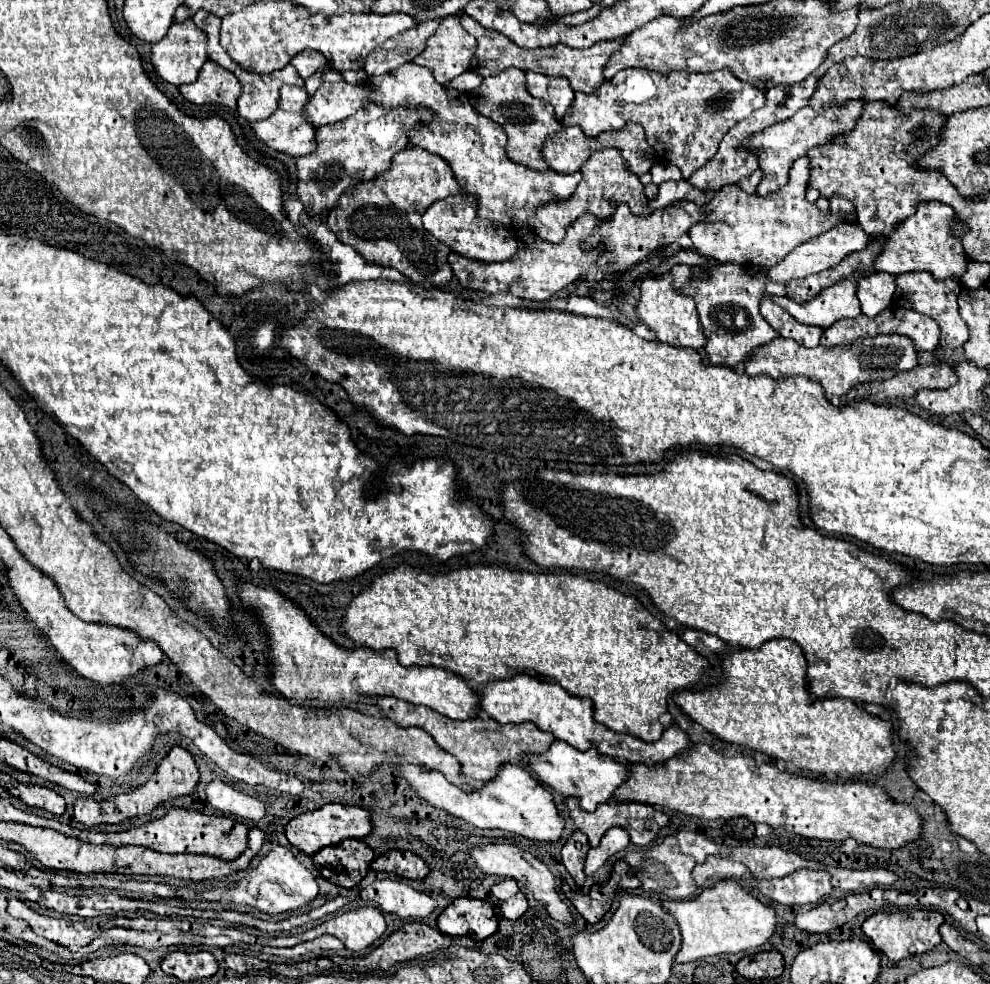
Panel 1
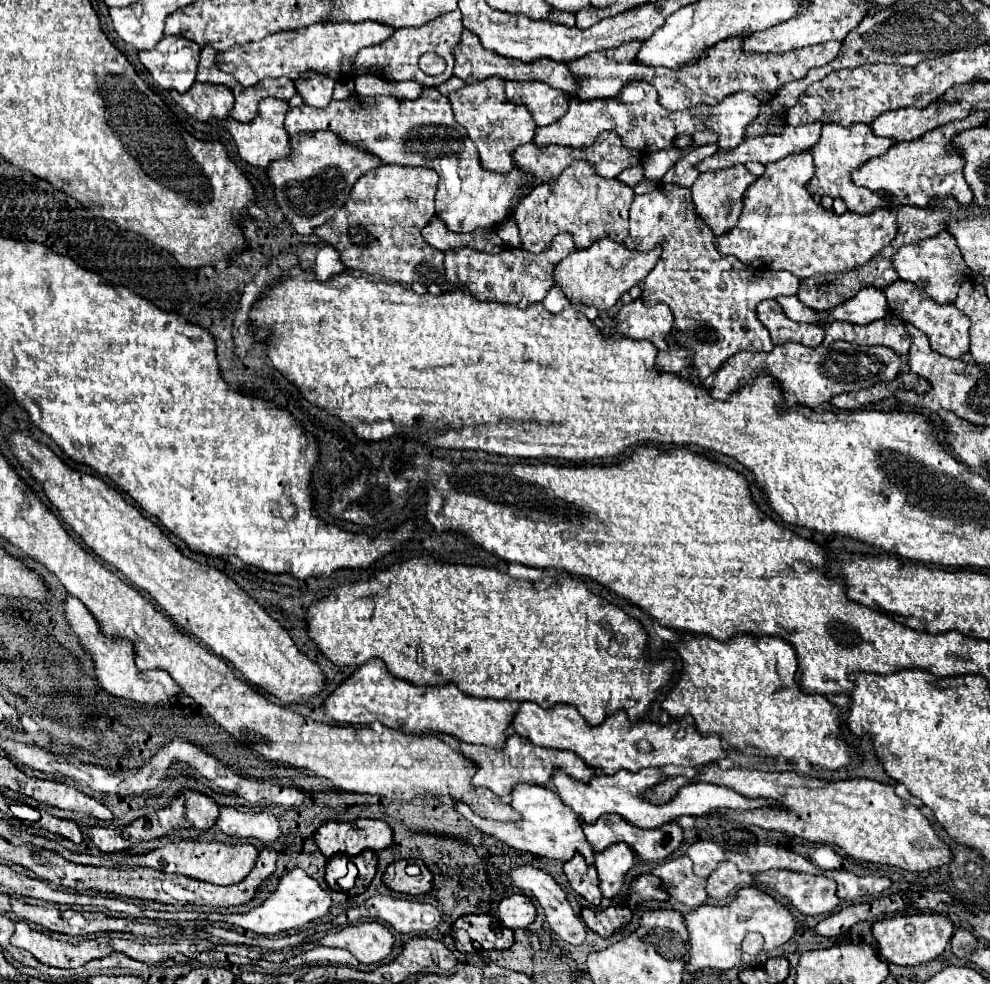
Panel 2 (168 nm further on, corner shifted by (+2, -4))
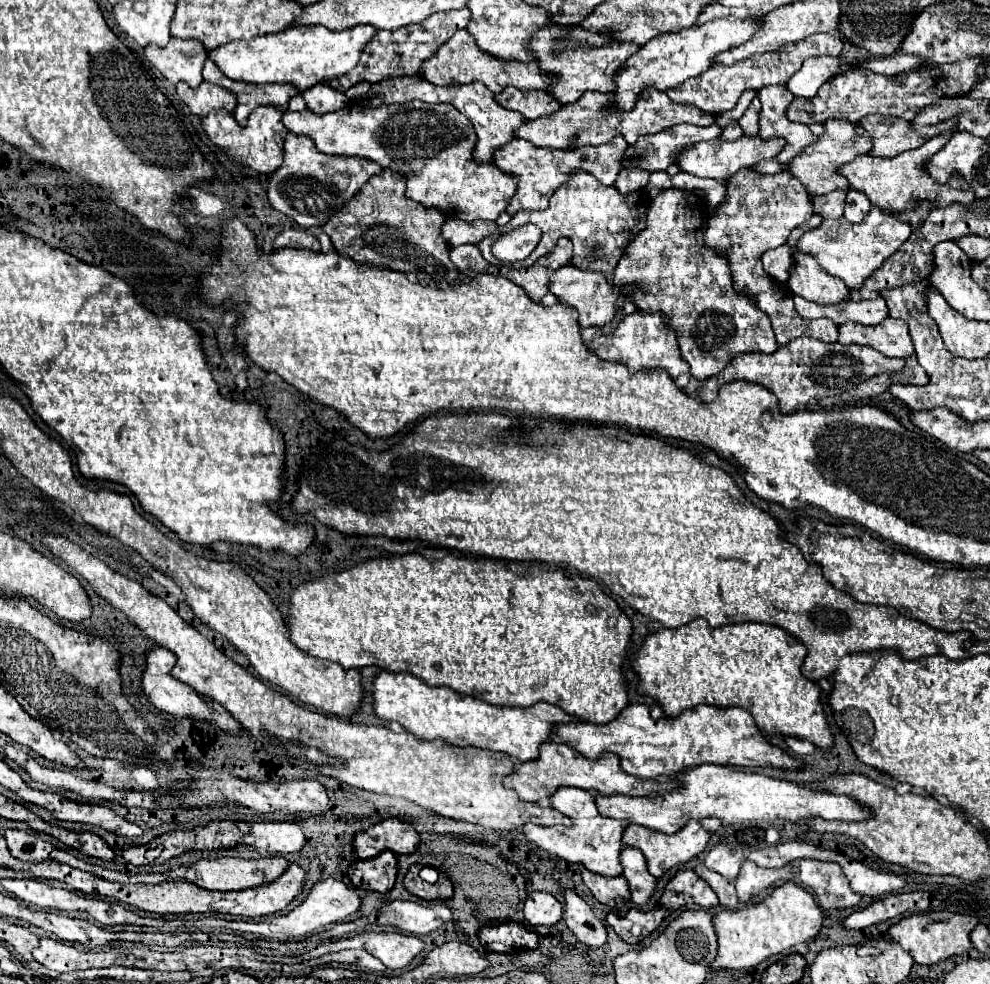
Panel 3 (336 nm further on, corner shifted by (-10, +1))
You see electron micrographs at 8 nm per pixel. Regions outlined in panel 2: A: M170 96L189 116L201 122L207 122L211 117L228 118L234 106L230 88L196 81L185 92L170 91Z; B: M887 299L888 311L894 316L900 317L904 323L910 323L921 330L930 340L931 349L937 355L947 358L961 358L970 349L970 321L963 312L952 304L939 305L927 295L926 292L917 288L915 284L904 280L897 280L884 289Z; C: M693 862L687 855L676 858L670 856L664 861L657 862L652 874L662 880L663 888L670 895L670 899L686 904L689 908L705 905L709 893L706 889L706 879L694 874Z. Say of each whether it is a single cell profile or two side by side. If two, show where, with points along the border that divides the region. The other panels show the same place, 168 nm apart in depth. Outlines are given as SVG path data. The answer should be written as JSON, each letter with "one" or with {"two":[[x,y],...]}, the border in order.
{"A":"one","B":"one","C":"one"}

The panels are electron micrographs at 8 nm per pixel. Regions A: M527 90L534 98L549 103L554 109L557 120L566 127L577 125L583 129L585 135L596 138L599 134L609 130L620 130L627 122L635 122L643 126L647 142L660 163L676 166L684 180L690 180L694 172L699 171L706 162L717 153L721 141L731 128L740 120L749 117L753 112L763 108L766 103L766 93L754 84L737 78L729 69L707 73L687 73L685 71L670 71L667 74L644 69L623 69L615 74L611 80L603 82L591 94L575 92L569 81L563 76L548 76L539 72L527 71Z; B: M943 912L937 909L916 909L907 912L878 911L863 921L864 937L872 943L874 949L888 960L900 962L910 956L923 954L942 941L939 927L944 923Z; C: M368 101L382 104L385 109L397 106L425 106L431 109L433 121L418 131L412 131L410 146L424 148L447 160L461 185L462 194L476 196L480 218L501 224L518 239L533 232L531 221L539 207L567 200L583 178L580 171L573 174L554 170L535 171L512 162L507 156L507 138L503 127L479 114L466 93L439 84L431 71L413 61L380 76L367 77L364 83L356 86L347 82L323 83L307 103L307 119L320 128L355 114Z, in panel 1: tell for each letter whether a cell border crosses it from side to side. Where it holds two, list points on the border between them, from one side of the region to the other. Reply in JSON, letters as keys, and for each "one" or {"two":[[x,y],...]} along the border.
{"A":{"two":[[575,92],[572,105],[563,121]]},"B":"one","C":"one"}

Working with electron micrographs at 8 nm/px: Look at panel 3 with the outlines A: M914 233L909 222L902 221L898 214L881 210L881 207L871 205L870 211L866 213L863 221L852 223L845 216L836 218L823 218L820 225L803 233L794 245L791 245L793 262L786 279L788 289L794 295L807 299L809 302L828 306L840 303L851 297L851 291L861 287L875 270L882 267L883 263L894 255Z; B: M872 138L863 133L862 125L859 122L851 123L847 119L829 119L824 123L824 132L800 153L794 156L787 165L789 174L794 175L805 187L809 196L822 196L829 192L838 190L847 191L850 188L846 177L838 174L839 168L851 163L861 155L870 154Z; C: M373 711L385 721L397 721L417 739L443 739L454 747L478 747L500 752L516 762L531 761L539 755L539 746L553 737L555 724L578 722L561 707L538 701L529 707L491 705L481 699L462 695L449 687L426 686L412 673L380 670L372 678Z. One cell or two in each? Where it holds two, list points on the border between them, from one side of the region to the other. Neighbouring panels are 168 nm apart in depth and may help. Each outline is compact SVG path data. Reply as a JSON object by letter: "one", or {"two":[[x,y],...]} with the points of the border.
{"A":{"two":[[792,254],[795,251],[810,254],[824,270],[833,276],[839,277],[851,290]]},"B":"one","C":"one"}

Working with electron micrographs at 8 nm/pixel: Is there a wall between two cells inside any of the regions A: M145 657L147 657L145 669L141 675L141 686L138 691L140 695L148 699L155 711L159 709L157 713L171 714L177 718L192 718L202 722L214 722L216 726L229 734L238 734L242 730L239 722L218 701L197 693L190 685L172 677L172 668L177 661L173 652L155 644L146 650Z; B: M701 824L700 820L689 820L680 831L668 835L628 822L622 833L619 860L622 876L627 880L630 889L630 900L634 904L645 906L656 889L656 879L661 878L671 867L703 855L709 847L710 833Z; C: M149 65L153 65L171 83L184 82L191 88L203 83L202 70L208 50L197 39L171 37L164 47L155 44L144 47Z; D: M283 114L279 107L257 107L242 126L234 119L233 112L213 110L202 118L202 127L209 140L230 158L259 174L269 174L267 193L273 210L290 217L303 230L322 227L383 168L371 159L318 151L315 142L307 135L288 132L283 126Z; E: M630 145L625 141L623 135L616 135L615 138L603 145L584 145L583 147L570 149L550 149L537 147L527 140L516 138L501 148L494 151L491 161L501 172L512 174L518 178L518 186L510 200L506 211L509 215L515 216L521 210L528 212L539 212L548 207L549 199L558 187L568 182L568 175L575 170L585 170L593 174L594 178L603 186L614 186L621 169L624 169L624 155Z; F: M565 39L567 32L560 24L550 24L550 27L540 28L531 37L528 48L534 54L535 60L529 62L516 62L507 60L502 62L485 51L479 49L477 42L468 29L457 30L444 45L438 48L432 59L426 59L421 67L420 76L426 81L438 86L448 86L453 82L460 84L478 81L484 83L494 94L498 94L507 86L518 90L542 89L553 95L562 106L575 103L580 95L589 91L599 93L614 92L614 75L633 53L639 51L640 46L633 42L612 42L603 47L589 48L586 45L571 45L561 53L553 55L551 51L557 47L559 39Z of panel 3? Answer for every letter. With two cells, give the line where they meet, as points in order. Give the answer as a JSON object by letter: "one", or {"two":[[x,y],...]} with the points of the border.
{"A":"one","B":{"two":[[622,846],[627,845],[638,849],[644,856],[647,869],[656,878]]},"C":"one","D":{"two":[[287,131],[282,147],[282,162],[269,175]]},"E":"one","F":{"two":[[535,60],[542,72],[552,73],[555,77],[554,81],[545,89]]}}

